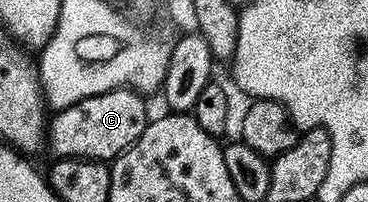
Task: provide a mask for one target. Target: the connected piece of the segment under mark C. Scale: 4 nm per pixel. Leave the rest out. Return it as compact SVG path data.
M117 88L92 98L84 98L67 108L59 108L48 120L48 148L58 158L85 158L113 161L144 134L148 123L143 93L132 88Z

